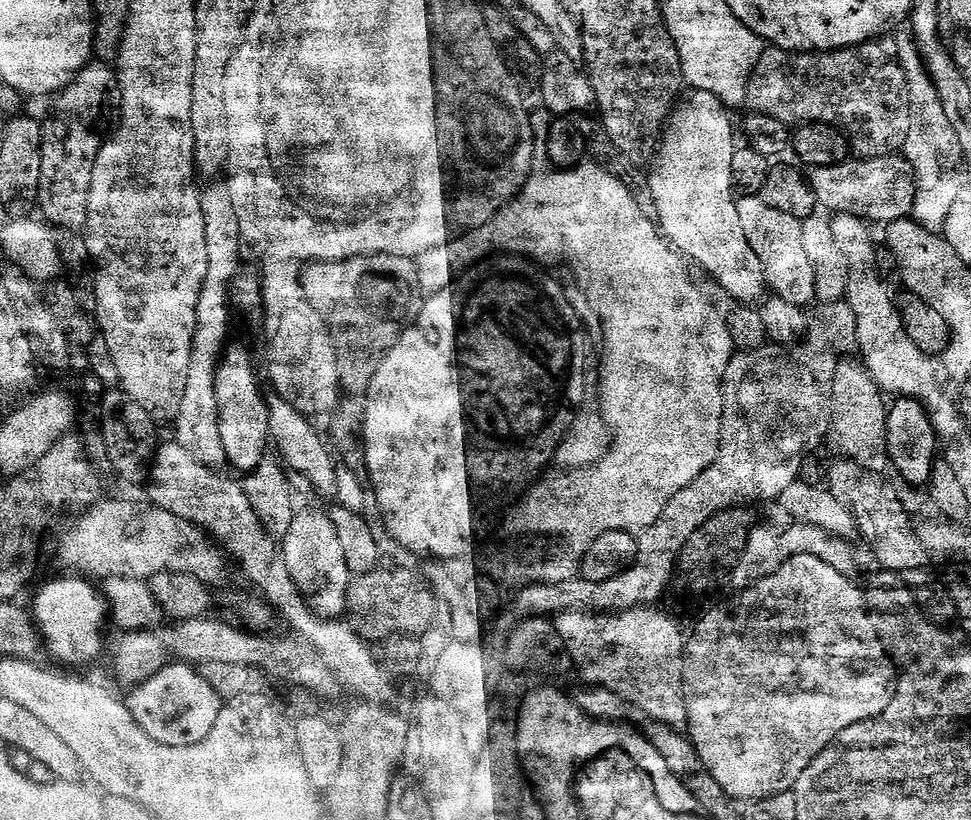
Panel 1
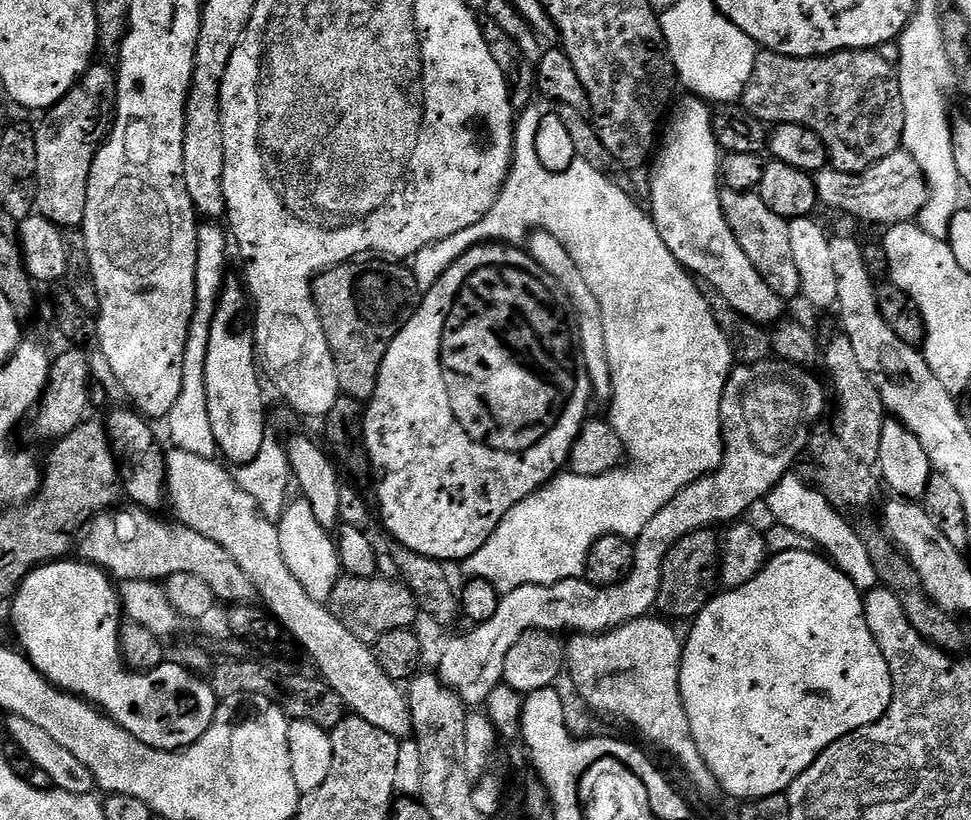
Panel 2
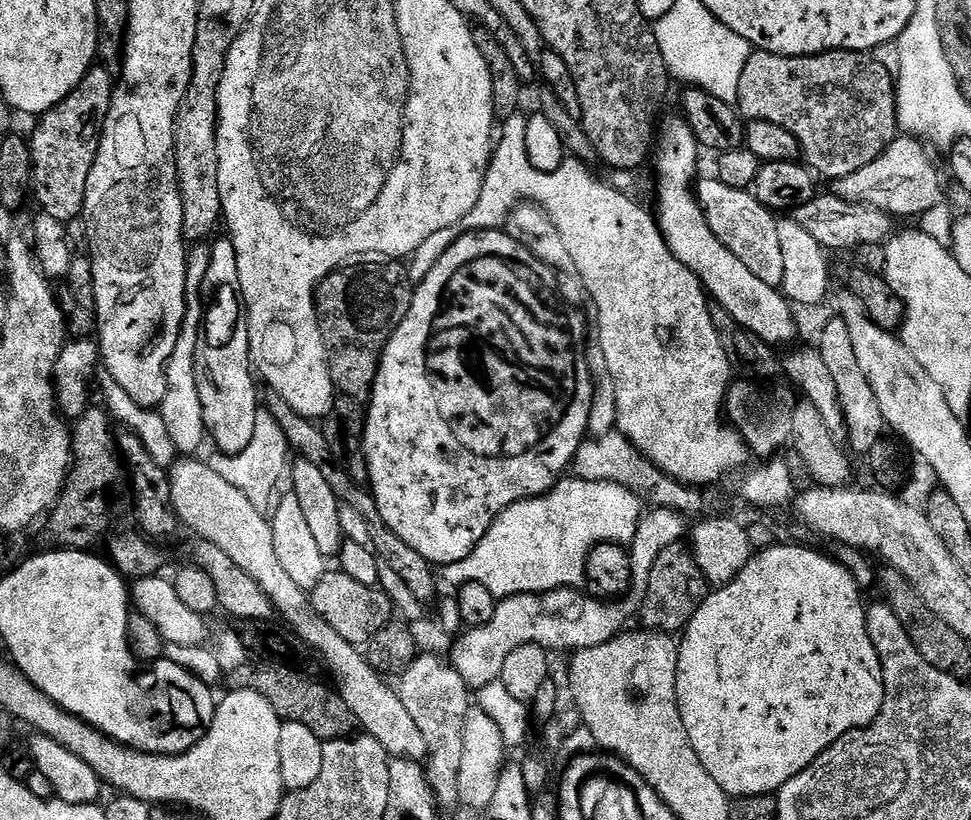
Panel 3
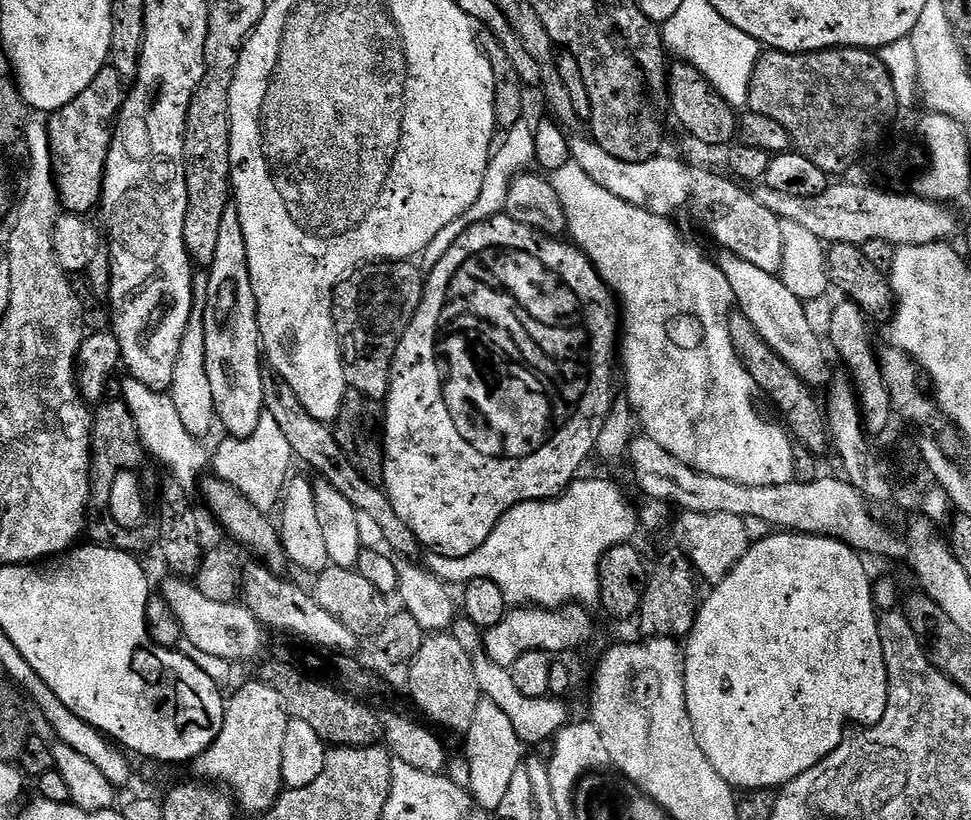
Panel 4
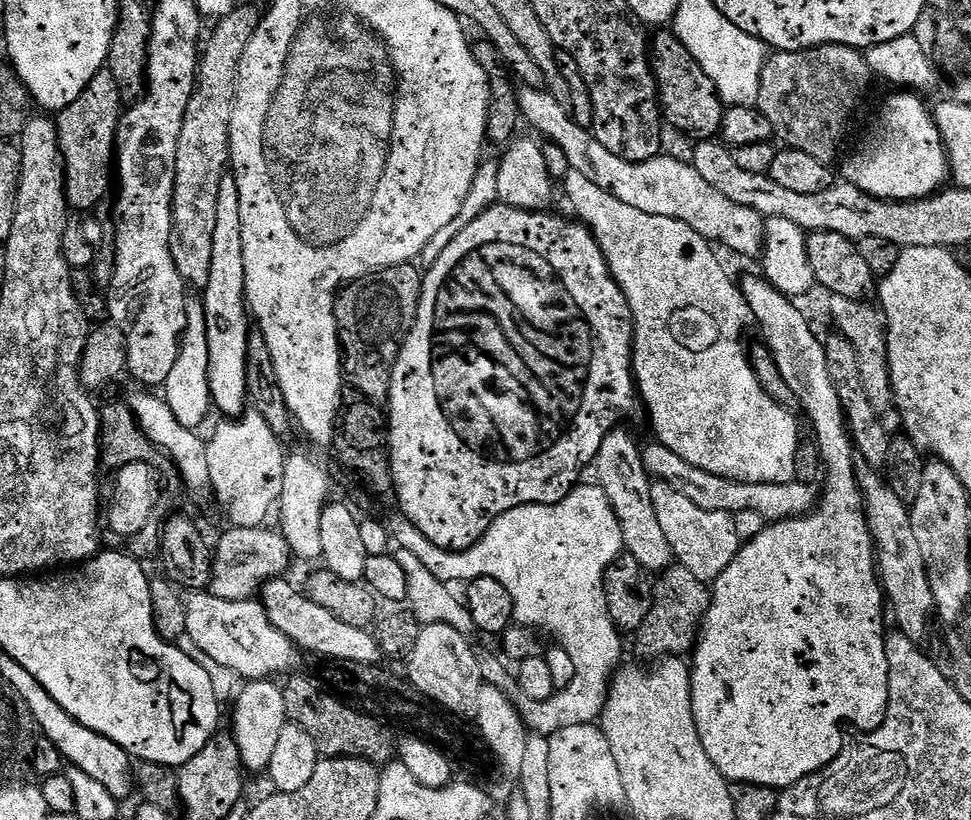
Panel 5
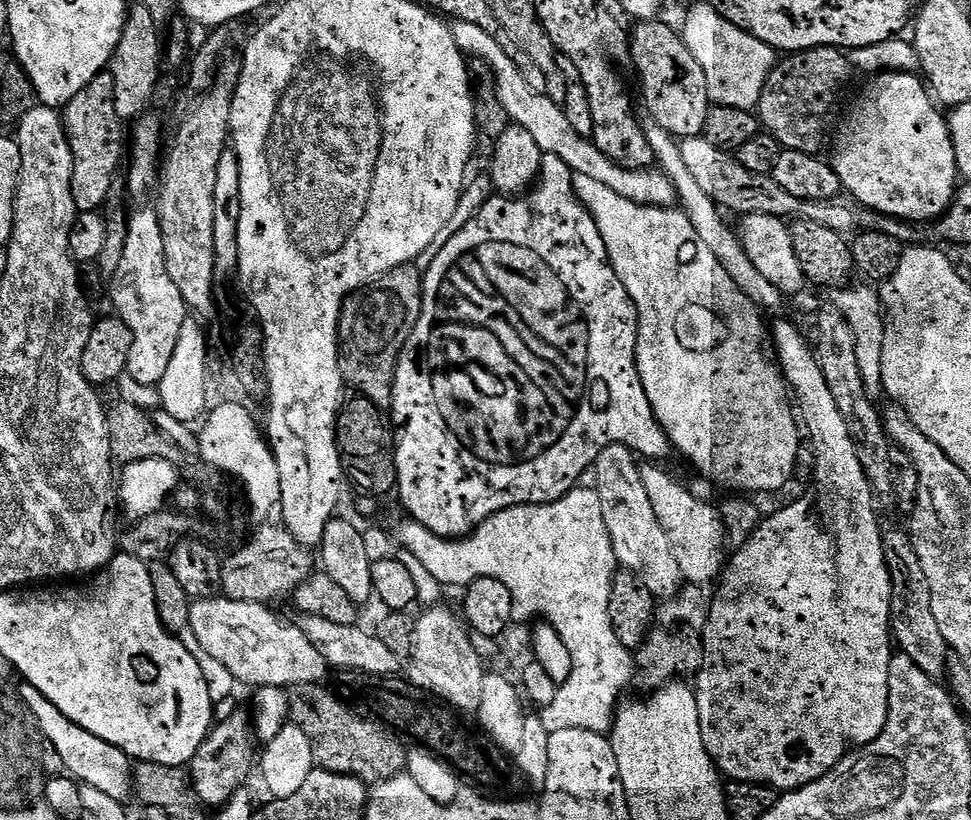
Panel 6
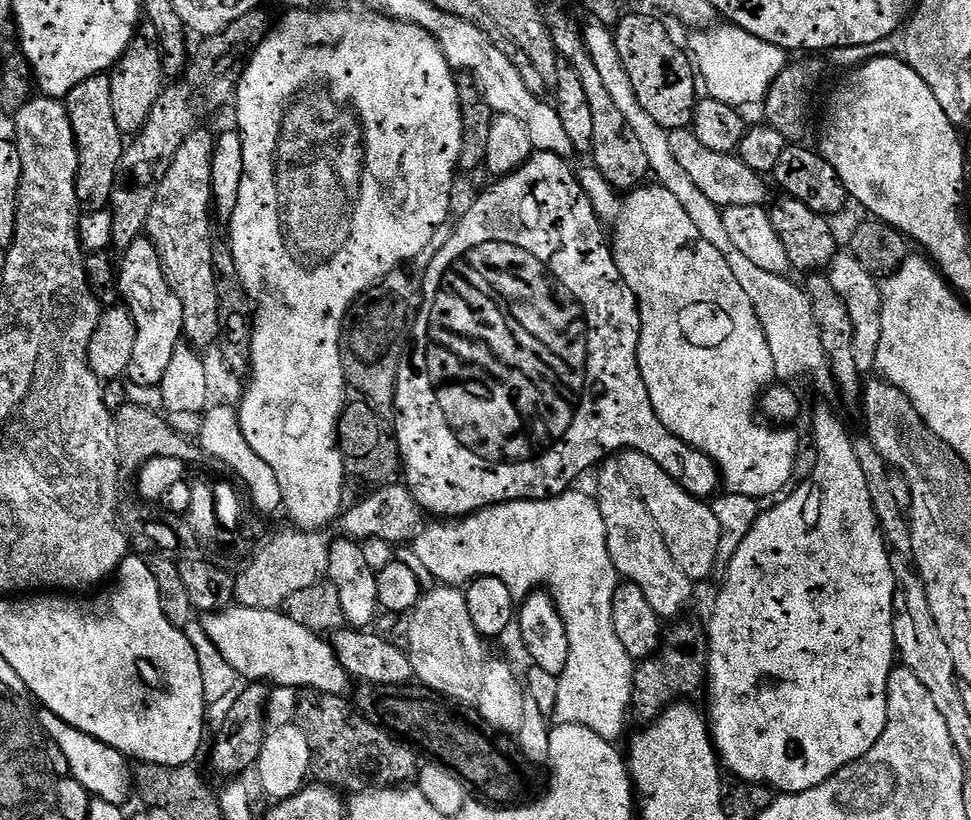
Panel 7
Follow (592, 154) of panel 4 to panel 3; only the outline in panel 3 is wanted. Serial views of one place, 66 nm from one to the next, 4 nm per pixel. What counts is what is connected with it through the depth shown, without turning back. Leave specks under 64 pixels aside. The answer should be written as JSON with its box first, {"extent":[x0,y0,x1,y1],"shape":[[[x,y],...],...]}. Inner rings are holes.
{"extent":[698,178,784,288],"shape":[[[718,178],[702,180],[698,184],[698,199],[710,230],[714,230],[719,240],[738,258],[742,258],[742,262],[746,262],[746,266],[750,266],[750,270],[762,278],[762,282],[771,288],[780,288],[784,282],[784,259],[782,242],[778,238],[777,217],[758,203],[751,191],[731,188]]]}

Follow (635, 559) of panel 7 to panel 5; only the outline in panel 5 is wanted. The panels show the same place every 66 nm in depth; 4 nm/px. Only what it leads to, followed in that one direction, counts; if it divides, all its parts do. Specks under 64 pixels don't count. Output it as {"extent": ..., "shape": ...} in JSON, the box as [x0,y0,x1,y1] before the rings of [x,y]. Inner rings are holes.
{"extent":[593,426,673,574],"shape":[[[616,426],[606,438],[602,438],[602,446],[598,450],[593,469],[596,468],[597,485],[603,490],[610,500],[611,508],[618,518],[619,528],[622,530],[625,551],[632,557],[637,558],[638,562],[649,571],[656,574],[671,565],[673,561],[672,548],[666,541],[666,534],[662,532],[662,526],[658,526],[658,518],[654,514],[653,502],[650,499],[652,480],[645,470],[644,459],[641,445],[636,445],[636,440],[627,432],[627,427]]]}

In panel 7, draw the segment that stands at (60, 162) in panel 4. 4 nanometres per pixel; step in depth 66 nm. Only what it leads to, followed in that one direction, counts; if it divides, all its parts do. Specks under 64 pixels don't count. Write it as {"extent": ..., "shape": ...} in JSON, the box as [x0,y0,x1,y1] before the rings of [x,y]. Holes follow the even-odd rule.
{"extent":[66,74,126,210],"shape":[[[108,74],[91,76],[90,78],[86,78],[86,82],[74,86],[74,90],[70,90],[70,94],[66,98],[70,126],[74,130],[76,148],[80,151],[80,165],[78,166],[78,174],[76,175],[76,193],[81,205],[91,206],[96,210],[103,209],[109,203],[112,191],[117,187],[116,171],[121,171],[126,147],[125,133],[118,130],[118,122],[114,122],[114,106],[110,106],[111,81],[111,75]]]}

